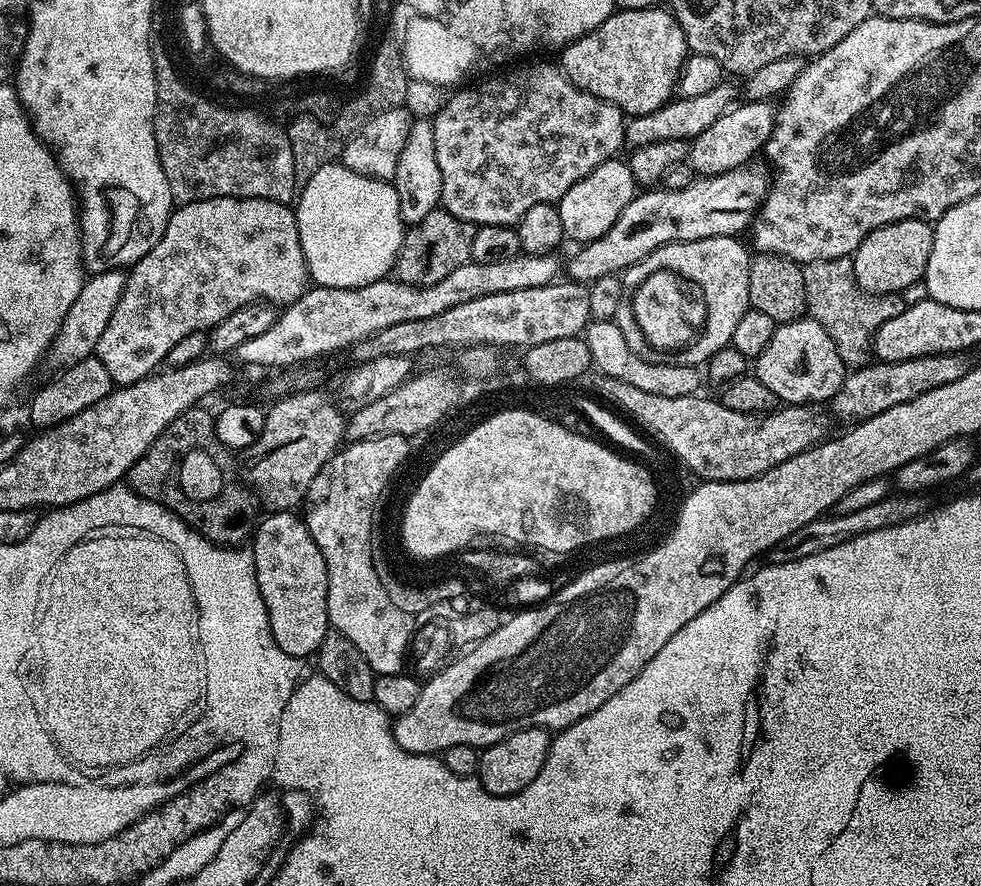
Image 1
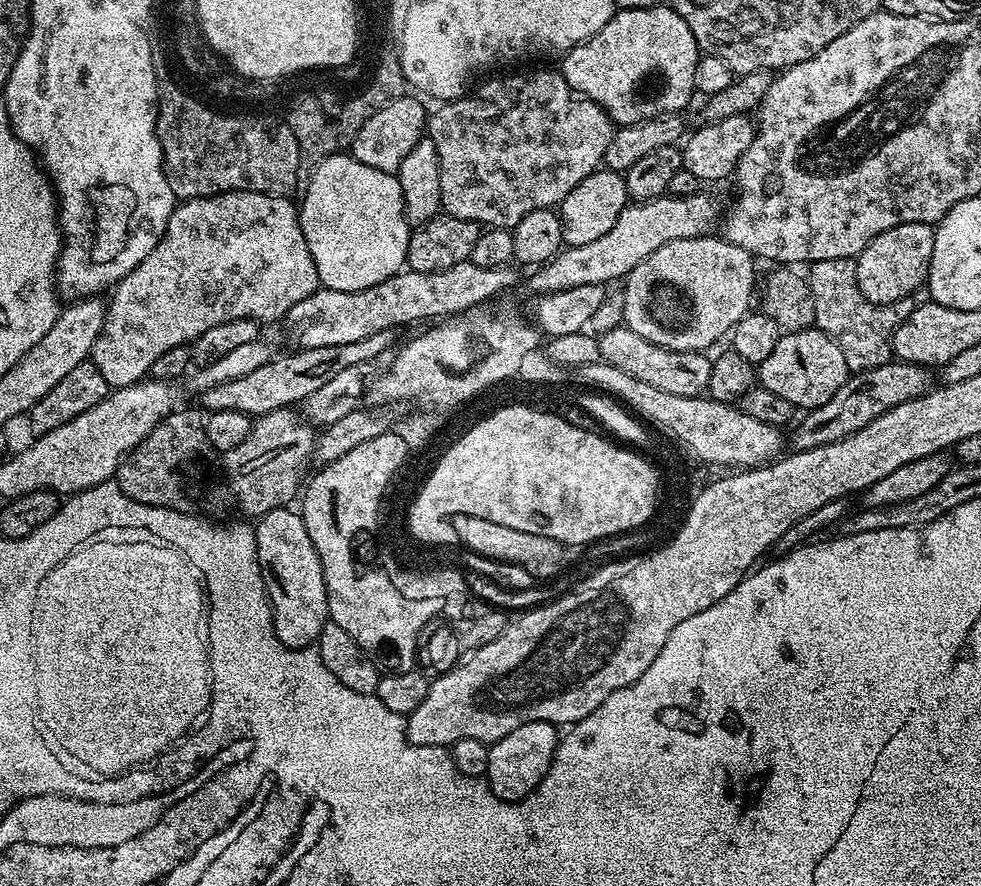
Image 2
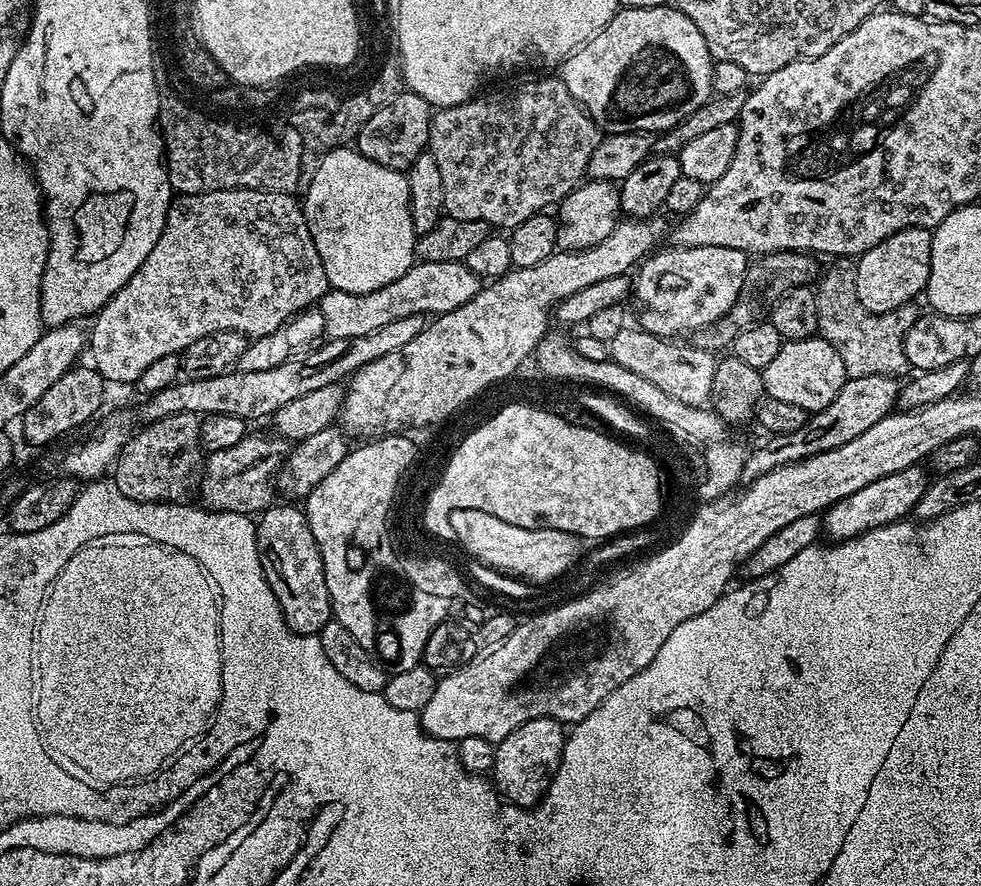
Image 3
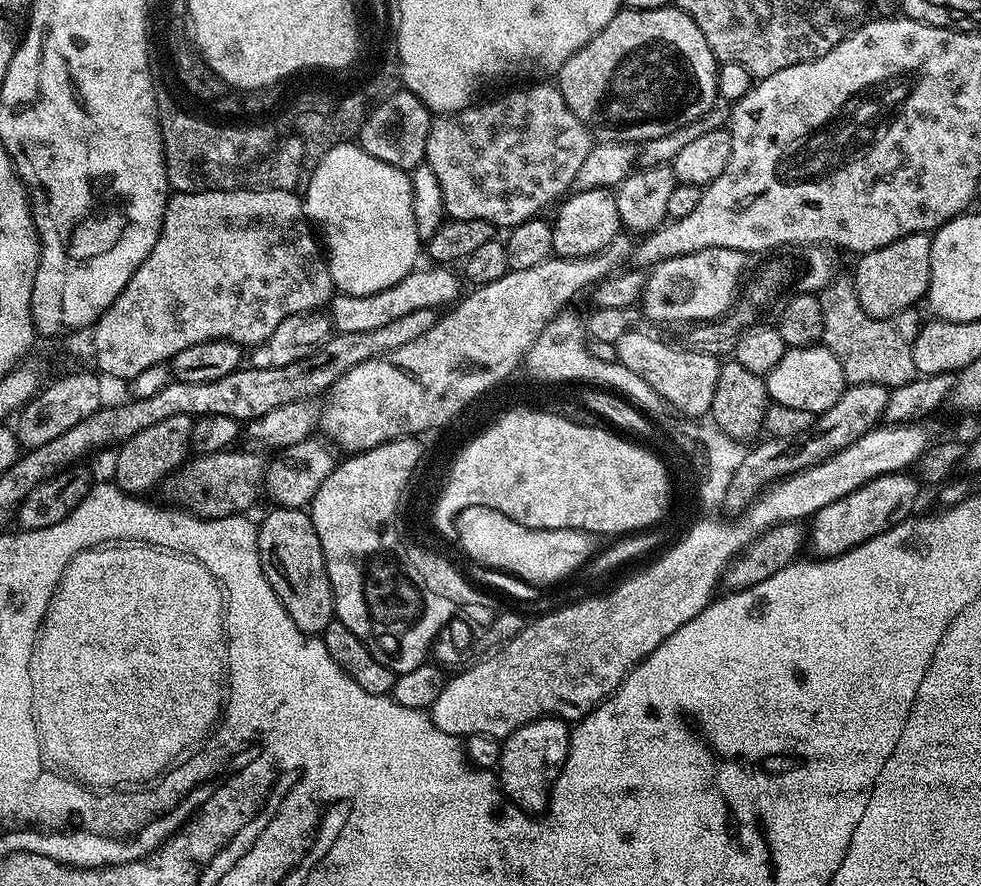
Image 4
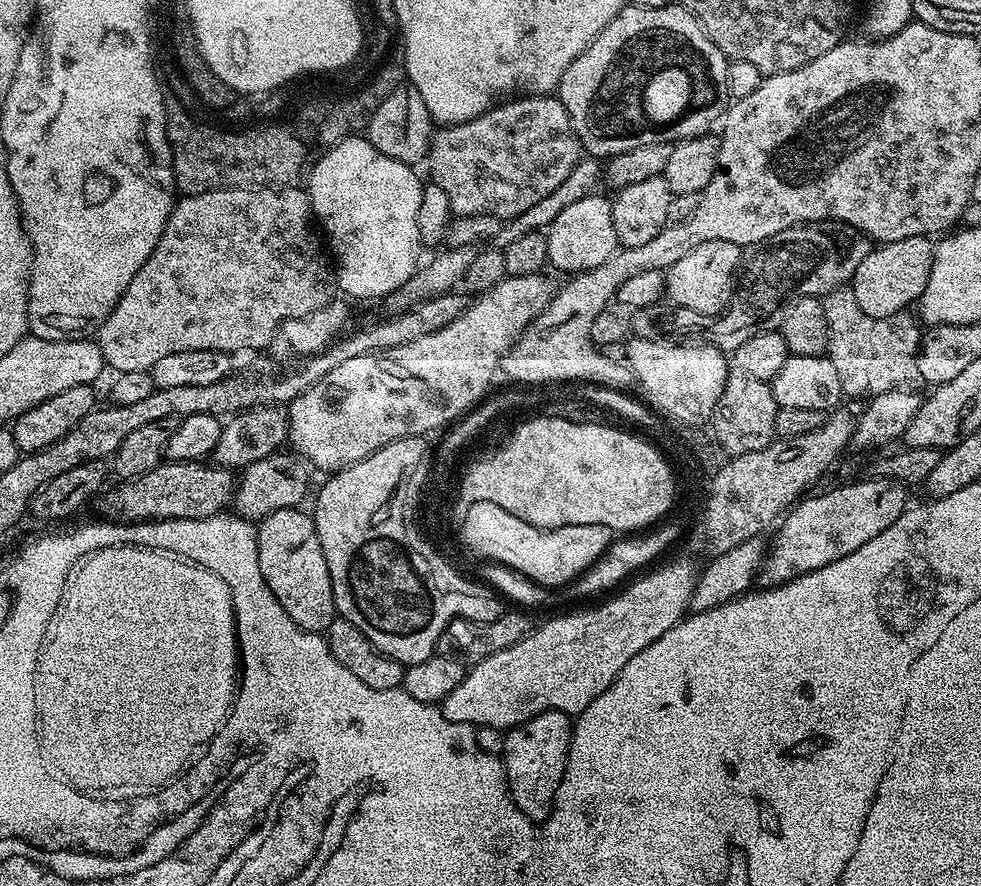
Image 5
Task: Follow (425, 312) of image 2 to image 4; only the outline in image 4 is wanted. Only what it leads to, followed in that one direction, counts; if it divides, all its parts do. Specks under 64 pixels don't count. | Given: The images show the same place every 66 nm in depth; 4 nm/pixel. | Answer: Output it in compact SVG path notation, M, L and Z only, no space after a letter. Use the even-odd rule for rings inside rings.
M448 266L428 267L432 268L417 267L410 274L406 274L406 278L402 278L402 282L398 282L386 290L378 290L378 294L366 294L365 296L333 295L330 301L333 329L336 332L355 334L381 327L394 318L410 314L410 310L422 310L426 306L438 310L443 306L455 305L461 295L461 281L458 276L458 281L456 281L455 274L451 272L453 269Z

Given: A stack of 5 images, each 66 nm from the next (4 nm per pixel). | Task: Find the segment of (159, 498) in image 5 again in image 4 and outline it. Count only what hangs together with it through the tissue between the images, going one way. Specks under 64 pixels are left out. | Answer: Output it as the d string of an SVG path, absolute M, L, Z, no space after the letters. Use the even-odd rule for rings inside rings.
M236 451L211 452L205 456L193 455L171 477L172 496L180 503L177 505L186 506L186 511L191 516L202 520L247 513L247 508L256 500L256 494L261 493L265 465L262 460L260 464L259 458L252 452Z

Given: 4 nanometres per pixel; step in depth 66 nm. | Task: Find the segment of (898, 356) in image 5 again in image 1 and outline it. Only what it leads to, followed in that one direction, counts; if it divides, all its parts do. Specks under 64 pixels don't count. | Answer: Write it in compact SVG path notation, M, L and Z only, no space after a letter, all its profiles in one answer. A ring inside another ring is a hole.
M851 256L811 260L803 265L806 302L811 319L819 322L830 334L845 366L863 366L874 352L876 332L890 318L902 314L906 307L903 295L872 296L856 284Z

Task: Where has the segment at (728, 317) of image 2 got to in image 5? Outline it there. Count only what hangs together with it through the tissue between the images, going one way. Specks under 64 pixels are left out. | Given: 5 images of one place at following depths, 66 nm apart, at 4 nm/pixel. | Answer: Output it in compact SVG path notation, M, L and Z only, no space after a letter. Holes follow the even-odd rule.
M721 240L702 242L702 246L694 246L694 250L690 250L690 254L685 254L681 260L674 262L674 266L668 268L664 277L667 299L676 308L685 308L698 313L699 316L715 317L728 307L741 263L741 245Z

